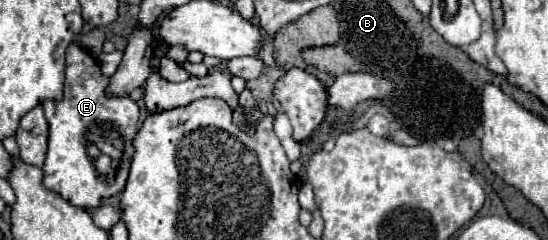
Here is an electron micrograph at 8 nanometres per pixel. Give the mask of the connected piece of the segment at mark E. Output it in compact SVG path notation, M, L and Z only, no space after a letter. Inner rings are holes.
M70 43L66 49L64 97L60 101L42 103L46 121L50 125L48 155L42 167L42 173L44 173L42 185L80 209L96 209L100 207L102 199L120 193L126 185L132 155L134 155L132 139L138 131L138 105L130 97L106 97L104 95L106 85L108 85L108 77L100 73L98 61L92 55L88 55L78 43Z

